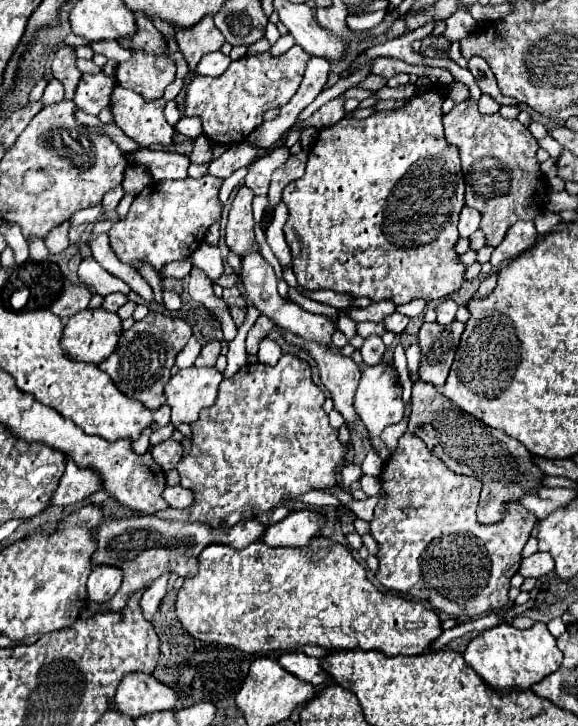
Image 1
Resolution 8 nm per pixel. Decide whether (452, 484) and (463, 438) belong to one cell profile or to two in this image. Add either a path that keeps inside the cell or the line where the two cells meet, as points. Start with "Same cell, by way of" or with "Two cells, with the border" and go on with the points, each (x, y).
Two cells, with the border (422, 441), (438, 459), (441, 459), (448, 466), (450, 471), (458, 475), (475, 477), (481, 481), (482, 488), (477, 506), (477, 516)

